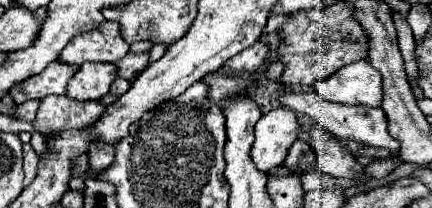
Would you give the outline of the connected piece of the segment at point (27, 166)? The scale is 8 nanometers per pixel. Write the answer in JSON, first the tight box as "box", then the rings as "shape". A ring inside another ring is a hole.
{"box":[23,144,39,188],"shape":[[[23,144],[23,172],[25,172],[25,180],[23,180],[23,186],[27,188],[35,174],[37,174],[37,164],[39,164],[39,158],[35,154],[35,150],[31,148],[31,144]]]}

